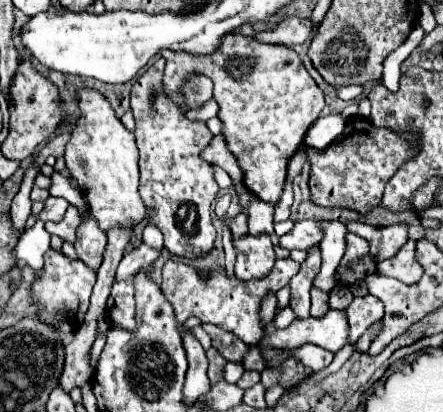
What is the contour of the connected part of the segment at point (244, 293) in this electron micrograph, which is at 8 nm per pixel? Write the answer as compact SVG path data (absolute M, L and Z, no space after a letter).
M292 258L276 260L276 264L268 276L246 282L236 276L228 276L226 268L222 268L222 266L216 266L208 274L204 274L194 266L188 266L188 264L182 264L176 260L168 260L162 268L162 294L172 304L178 324L184 324L190 316L196 316L202 322L216 324L216 326L236 334L248 346L257 346L260 343L262 330L264 330L260 324L260 316L258 316L260 300L264 298L266 292L270 292L270 290L278 292L282 286L286 286L290 282L290 278L298 272L298 268L300 268L300 264L294 262Z

